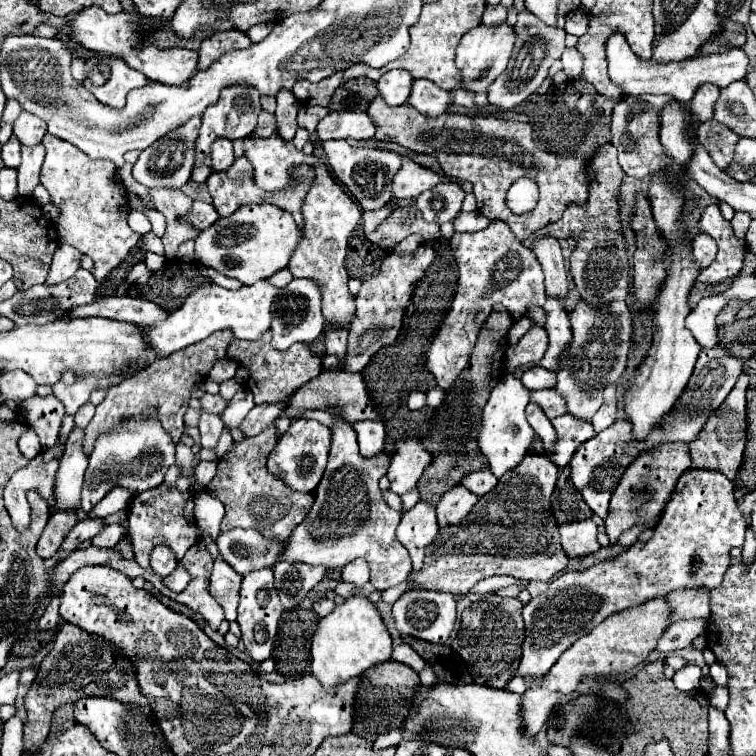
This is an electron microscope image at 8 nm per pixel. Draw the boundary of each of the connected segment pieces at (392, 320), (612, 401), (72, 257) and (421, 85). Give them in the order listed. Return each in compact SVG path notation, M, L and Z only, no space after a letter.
M419 246L413 254L405 254L405 256L395 254L395 252L387 254L383 264L381 264L379 274L365 278L359 294L355 296L357 318L353 318L353 326L349 326L349 344L345 350L345 358L341 360L339 356L327 356L325 354L323 356L323 368L361 372L379 348L393 344L399 330L401 330L405 306L411 300L415 284L425 274L425 270L431 266L433 258L435 258L435 250L431 246Z
M607 386L603 396L605 396L603 406L597 410L595 418L591 420L595 432L601 432L607 426L611 426L615 422L615 414L617 414L617 390L615 390L615 386Z
M59 244L49 269L49 278L45 284L59 284L59 282L71 278L79 270L81 256L83 254L79 250L75 250L73 246Z
M419 78L413 82L413 94L409 98L409 104L421 114L437 118L453 104L453 96L449 90L443 90L437 84Z

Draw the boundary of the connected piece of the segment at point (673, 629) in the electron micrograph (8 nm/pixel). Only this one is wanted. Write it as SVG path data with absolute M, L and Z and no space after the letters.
M693 618L693 620L677 620L669 626L669 630L661 636L659 644L657 644L657 654L667 654L673 650L681 650L687 648L697 636L707 632L707 622L701 618Z

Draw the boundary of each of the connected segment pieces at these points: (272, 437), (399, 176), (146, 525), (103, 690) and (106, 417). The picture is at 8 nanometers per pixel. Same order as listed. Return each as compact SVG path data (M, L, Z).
M269 426L253 438L235 442L233 448L219 460L217 476L207 486L207 492L225 504L225 518L221 530L255 528L263 534L285 540L289 538L293 526L297 526L309 514L313 506L313 494L289 490L289 486L281 482L281 478L269 474L267 470L267 456L273 446L277 446L279 438L281 434L277 432L277 428Z
M403 158L399 172L393 176L393 196L397 200L417 198L421 192L437 186L439 180L441 176L435 174L433 170L423 168L421 164L413 162L411 158Z
M161 484L155 490L147 490L141 492L137 496L133 496L131 504L129 504L129 528L127 528L127 536L133 542L133 550L135 550L135 560L137 564L141 564L145 570L153 570L149 566L149 554L157 544L169 546L177 558L177 568L163 580L167 588L171 588L173 592L181 592L185 590L185 586L189 584L189 572L181 566L181 558L185 556L187 548L197 542L199 532L197 532L197 524L193 518L193 492L179 492L177 488L171 488L167 484Z
M63 624L59 630L51 652L39 666L39 674L31 684L31 690L25 696L25 706L29 712L29 720L25 724L23 742L25 750L37 750L51 728L51 716L59 704L75 702L85 696L109 696L121 702L147 706L149 700L141 696L137 686L137 670L129 658L121 658L105 638L93 638L93 634L85 634L79 626Z
M223 330L223 332L215 332L213 338L207 338L205 342L187 346L185 350L179 350L167 358L155 360L153 364L149 364L147 368L143 368L141 372L137 372L131 378L125 378L121 384L113 386L107 392L107 398L97 406L97 414L91 420L91 424L85 428L85 452L91 454L95 440L113 430L123 418L135 416L147 408L157 408L159 410L159 420L163 424L163 428L171 434L173 442L179 442L181 434L183 434L183 414L189 408L189 398L191 398L191 388L193 384L203 382L203 378L207 378L211 366L217 360L227 358L227 348L229 342L233 340L233 332L231 330Z

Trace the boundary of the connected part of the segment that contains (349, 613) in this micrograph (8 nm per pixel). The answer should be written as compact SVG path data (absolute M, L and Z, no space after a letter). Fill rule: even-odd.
M353 594L343 604L335 606L329 616L319 620L311 644L311 672L327 692L333 692L335 686L361 676L375 664L389 660L391 650L391 634L375 604L365 594Z

